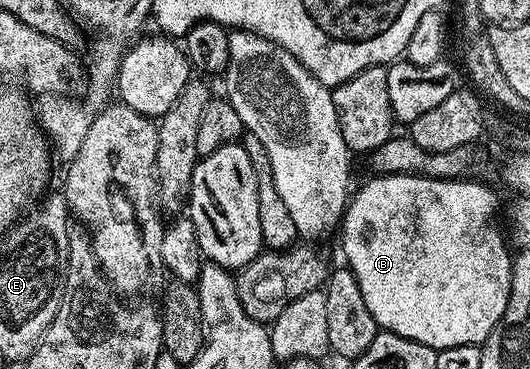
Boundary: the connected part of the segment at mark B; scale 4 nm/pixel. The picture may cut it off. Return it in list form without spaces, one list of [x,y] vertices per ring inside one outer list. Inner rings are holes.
[[[384,174],[381,176],[371,177],[371,182],[366,182],[362,186],[362,190],[355,189],[352,197],[349,199],[346,212],[342,216],[340,223],[340,235],[342,234],[342,254],[346,257],[345,265],[356,276],[356,284],[360,284],[360,292],[364,292],[364,304],[368,304],[368,312],[372,312],[372,316],[378,322],[379,327],[383,331],[391,334],[399,334],[413,342],[419,342],[425,346],[431,346],[434,350],[443,350],[449,346],[459,346],[460,344],[468,344],[469,346],[477,346],[485,342],[486,338],[492,332],[492,328],[496,328],[496,324],[500,320],[500,316],[504,316],[504,308],[508,308],[508,296],[512,288],[512,272],[514,264],[512,261],[511,251],[508,249],[507,243],[502,242],[470,242],[486,225],[490,222],[490,217],[494,214],[494,194],[486,186],[481,186],[478,182],[466,182],[467,180],[451,180],[449,178],[427,178],[420,174]]]

